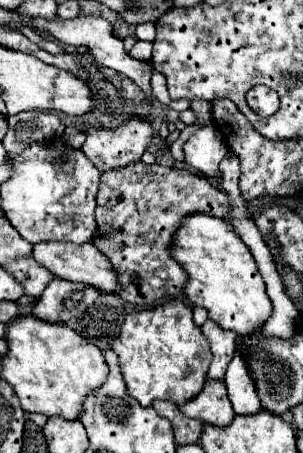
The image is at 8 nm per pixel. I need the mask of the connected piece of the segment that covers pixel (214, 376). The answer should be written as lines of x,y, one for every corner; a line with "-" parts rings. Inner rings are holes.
207,320
203,326
203,336
209,340
211,352
213,352
213,360
207,372
209,380
225,380
225,370
229,366
229,362
233,360
235,348
237,348
237,334
231,330
223,330
221,326
215,326
215,322

